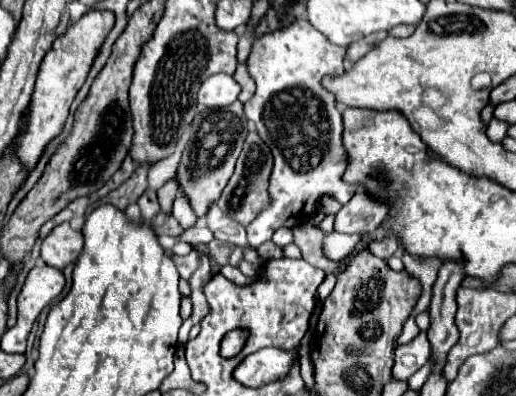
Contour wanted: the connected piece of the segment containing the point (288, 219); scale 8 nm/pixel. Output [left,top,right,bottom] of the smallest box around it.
[245,20,357,248]

